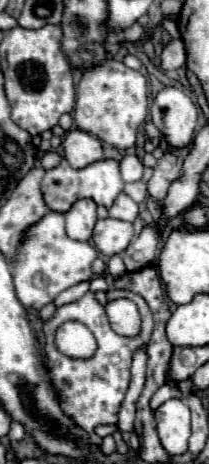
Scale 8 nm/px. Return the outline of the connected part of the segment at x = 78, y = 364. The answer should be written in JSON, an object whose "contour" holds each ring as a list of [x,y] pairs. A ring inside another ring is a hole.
{"contour":[[[109,289],[107,291],[107,301],[115,301],[119,297],[127,297],[131,301],[137,303],[139,307],[139,313],[141,313],[141,333],[139,337],[135,339],[129,339],[129,337],[121,337],[117,335],[111,327],[109,327],[109,321],[107,321],[107,315],[105,315],[105,307],[95,299],[95,295],[91,291],[87,291],[79,301],[75,303],[69,303],[69,305],[61,305],[57,307],[55,315],[51,319],[47,319],[43,323],[43,333],[45,333],[45,353],[47,353],[47,369],[49,369],[49,379],[59,395],[59,401],[61,401],[61,409],[67,417],[73,419],[73,423],[77,427],[81,427],[91,443],[95,445],[101,445],[101,437],[95,433],[95,427],[97,425],[113,425],[117,423],[117,411],[119,411],[119,405],[125,397],[125,391],[129,387],[129,369],[131,369],[131,361],[133,361],[133,355],[137,349],[145,347],[149,343],[149,337],[151,337],[151,331],[153,331],[153,317],[151,317],[151,311],[145,303],[145,299],[133,291],[121,291],[121,289]],[[65,321],[81,321],[85,323],[91,333],[95,335],[97,339],[97,353],[91,357],[91,359],[69,359],[65,357],[63,353],[59,353],[53,345],[53,335],[55,335],[55,329],[65,323]]]}

